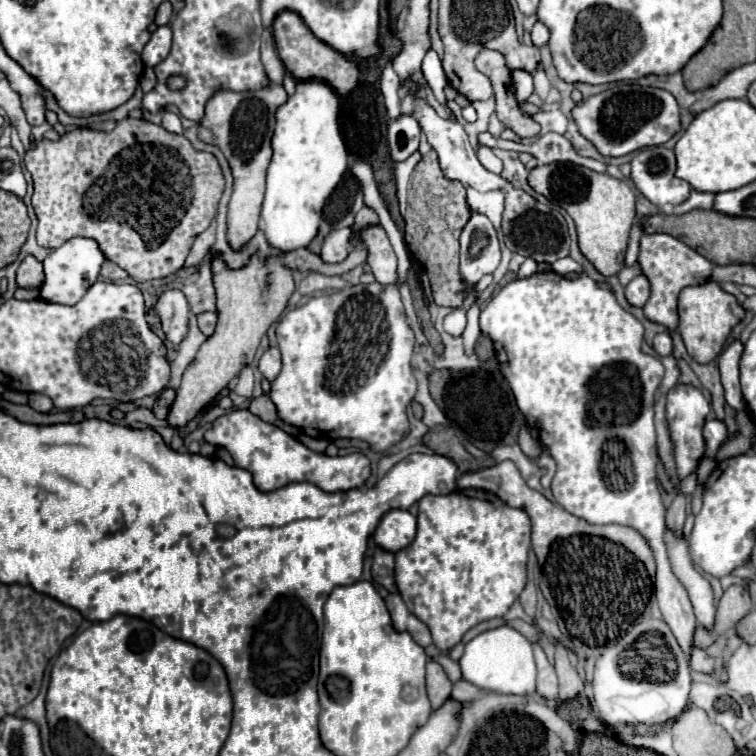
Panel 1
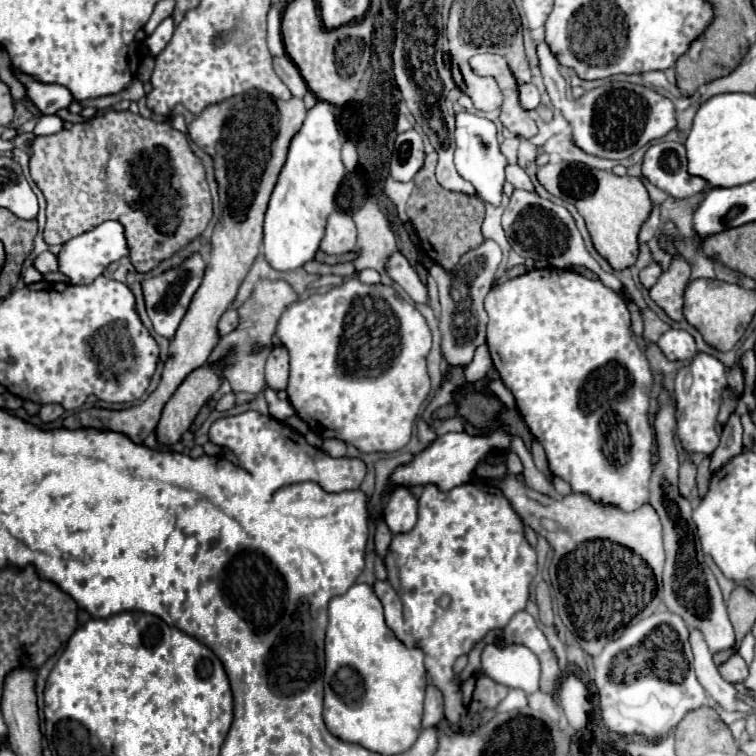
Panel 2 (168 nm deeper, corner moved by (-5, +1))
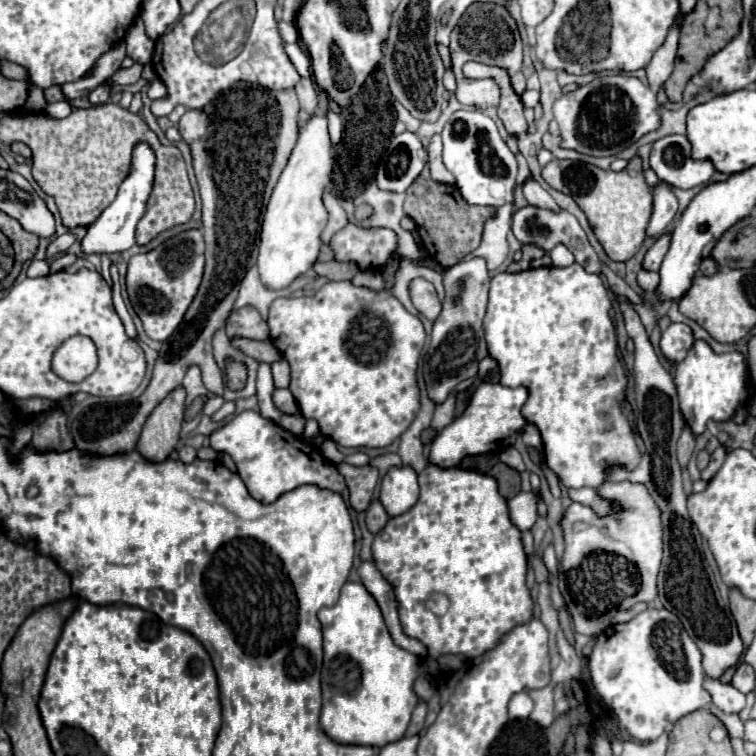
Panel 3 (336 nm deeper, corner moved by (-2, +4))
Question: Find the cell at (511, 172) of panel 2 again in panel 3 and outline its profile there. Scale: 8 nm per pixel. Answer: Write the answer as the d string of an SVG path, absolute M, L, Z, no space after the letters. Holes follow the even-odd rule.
M528 180L524 182L524 194L526 194L526 200L532 204L532 206L538 206L538 208L546 208L546 210L552 210L552 212L558 212L560 206L556 204L556 200L534 180Z

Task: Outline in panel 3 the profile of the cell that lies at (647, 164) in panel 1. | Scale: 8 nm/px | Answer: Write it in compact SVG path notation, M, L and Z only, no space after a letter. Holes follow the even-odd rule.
M672 134L654 142L650 154L650 168L660 180L676 188L694 188L712 178L714 164L710 160L694 160L686 136Z

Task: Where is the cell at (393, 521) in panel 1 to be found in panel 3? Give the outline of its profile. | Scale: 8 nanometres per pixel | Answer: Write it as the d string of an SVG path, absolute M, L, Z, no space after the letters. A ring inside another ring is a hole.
M392 466L380 482L380 502L384 504L388 516L398 516L416 504L418 500L418 480L410 466Z

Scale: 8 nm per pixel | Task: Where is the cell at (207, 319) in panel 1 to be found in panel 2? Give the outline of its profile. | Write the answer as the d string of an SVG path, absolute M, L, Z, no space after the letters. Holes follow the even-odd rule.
M227 309L225 313L223 313L223 317L219 319L219 331L221 333L231 333L235 327L237 327L237 323L239 323L239 315L237 315L237 311L235 309Z

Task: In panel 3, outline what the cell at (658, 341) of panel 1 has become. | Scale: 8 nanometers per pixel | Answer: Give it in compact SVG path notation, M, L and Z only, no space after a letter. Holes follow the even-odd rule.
M670 324L662 332L660 350L668 360L682 362L686 358L688 350L692 348L692 344L694 344L694 338L692 338L690 326L686 326L686 324Z

